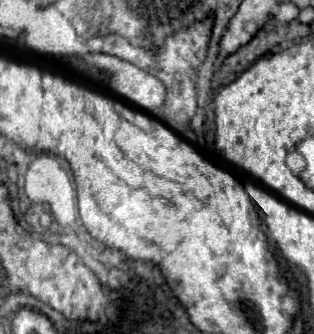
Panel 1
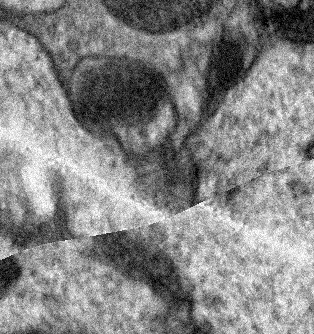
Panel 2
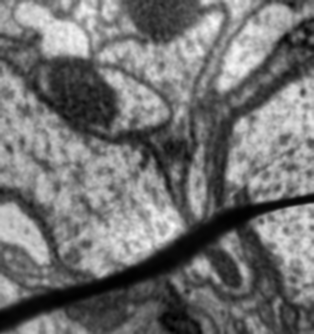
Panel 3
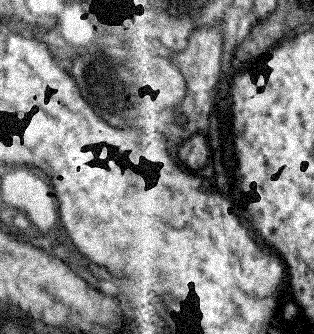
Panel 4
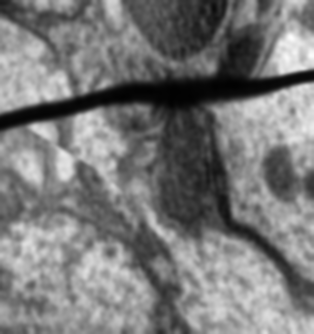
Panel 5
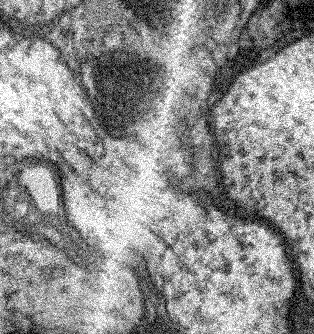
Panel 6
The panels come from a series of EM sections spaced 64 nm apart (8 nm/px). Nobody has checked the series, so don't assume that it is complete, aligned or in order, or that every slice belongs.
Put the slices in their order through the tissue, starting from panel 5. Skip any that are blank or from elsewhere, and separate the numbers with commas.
5, 2, 6, 4, 1, 3

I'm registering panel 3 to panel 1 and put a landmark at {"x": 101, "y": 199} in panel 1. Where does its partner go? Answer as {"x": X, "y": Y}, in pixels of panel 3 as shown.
{"x": 81, "y": 238}

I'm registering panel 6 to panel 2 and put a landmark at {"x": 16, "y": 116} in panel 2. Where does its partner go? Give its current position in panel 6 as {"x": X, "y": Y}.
{"x": 51, "y": 128}

